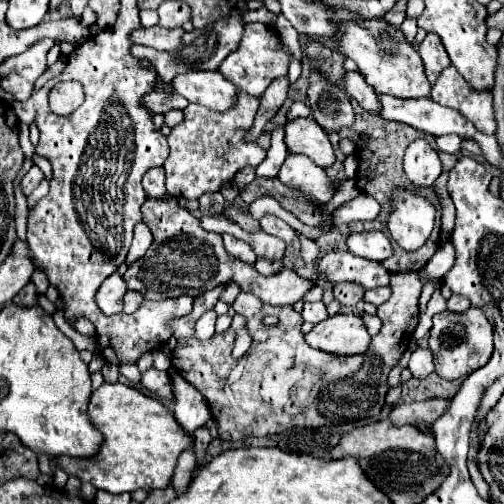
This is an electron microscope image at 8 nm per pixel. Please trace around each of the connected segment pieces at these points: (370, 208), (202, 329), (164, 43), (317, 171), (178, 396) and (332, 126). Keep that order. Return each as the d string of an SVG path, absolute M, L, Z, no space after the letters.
M359 193L355 199L347 201L345 205L337 207L335 215L333 215L333 225L335 227L341 227L345 223L351 223L351 221L371 221L379 215L379 203L373 201L369 195L363 195Z
M214 310L205 312L195 324L195 334L200 340L211 338L215 333L217 314Z
M159 25L151 27L151 29L139 29L135 31L133 41L159 49L159 51L177 51L181 47L181 37L183 37L183 29L163 29Z
M287 155L279 171L279 179L291 189L307 193L317 203L325 203L333 197L333 181L325 175L323 167L311 163L305 155Z
M173 369L169 371L173 379L173 393L175 393L175 419L183 427L187 435L191 435L195 429L202 427L210 418L212 418L211 409L207 405L207 399L199 395L199 391L183 379L179 373Z
M319 73L311 75L311 87L307 89L307 95L313 119L325 129L327 135L355 125L355 113L347 93L325 81Z

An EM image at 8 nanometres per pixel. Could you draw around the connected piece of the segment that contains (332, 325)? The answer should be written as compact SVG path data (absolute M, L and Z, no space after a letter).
M337 313L323 323L317 323L307 335L305 341L327 353L335 355L359 355L365 353L371 341L363 319L353 313Z

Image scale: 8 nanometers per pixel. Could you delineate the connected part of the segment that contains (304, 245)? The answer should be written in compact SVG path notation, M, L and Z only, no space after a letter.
M301 235L301 255L303 255L303 259L305 259L307 263L313 263L313 261L319 259L319 249L317 249L317 245L315 245L311 239L303 237L303 235Z

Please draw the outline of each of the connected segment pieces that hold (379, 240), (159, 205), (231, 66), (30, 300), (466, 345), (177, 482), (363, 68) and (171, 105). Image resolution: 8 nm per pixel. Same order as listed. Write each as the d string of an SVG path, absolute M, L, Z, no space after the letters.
M361 231L351 233L347 237L347 249L353 255L371 259L371 261L383 261L393 253L389 237L385 237L381 231Z
M147 199L141 207L143 221L153 233L153 245L147 249L147 253L129 265L123 279L127 281L129 289L141 291L145 299L163 301L169 297L189 295L197 297L199 293L213 289L221 283L239 283L243 291L249 291L263 299L269 305L293 305L303 299L303 295L315 287L313 279L299 277L291 269L283 269L277 275L263 277L257 273L253 265L247 265L243 261L233 259L225 247L219 233L205 231L201 227L201 221L191 215L187 209L183 209L177 199Z
M247 23L239 47L231 55L227 55L227 59L219 65L219 71L227 79L231 79L237 87L249 91L251 95L255 95L255 97L263 95L263 91L269 87L269 83L273 79L283 77L287 73L287 65L289 65L289 57L285 55L277 36L279 36L278 33L275 33L275 29L269 25Z
M29 281L29 283L15 295L13 303L17 303L17 305L35 305L35 303L37 303L37 289L35 289L35 285Z
M467 309L463 313L443 311L433 317L433 327L429 333L429 349L435 359L435 371L443 379L467 377L475 369L483 367L493 353L493 327L479 309Z
M194 443L187 451L183 451L179 455L177 469L175 469L175 475L173 475L173 487L177 489L177 495L181 495L191 481L191 473L193 473L193 467L195 467L195 451L193 448Z
M383 19L343 21L335 25L335 41L337 41L337 51L357 63L359 73L377 93L401 99L429 97L431 85L427 83L423 61L413 43L405 39L401 27L395 27Z
M151 91L151 95L147 95L147 99L143 99L143 101L155 113L167 113L171 109L185 109L189 105L187 99L181 99L181 95L177 95L173 91L171 93L169 91Z

